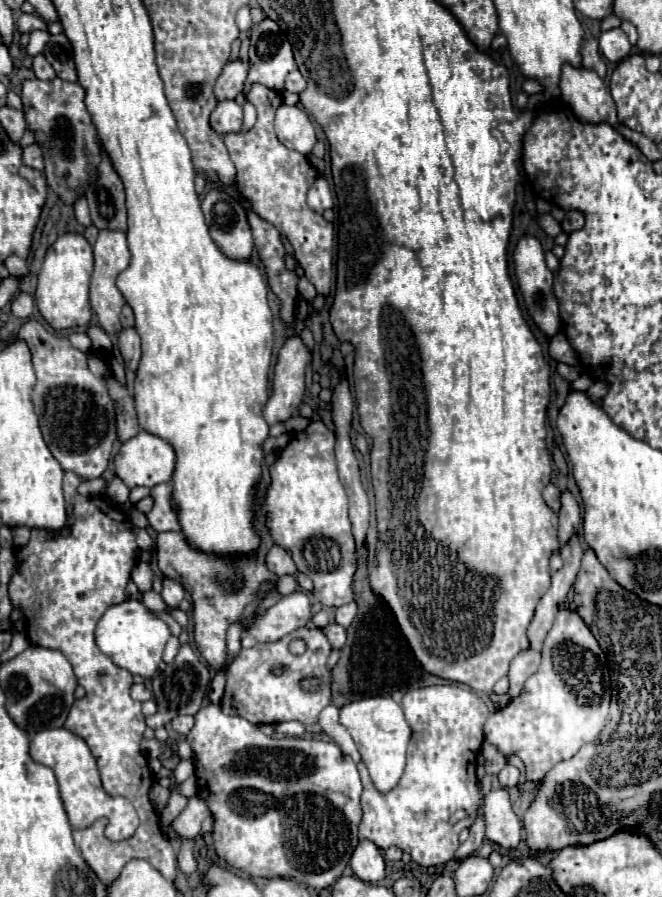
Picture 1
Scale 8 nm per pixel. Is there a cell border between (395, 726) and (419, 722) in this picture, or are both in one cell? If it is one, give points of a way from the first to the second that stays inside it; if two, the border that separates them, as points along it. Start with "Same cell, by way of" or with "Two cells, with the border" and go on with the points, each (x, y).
Two cells, with the border (362, 761), (366, 764), (376, 789), (379, 789), (381, 792), (388, 792), (400, 782), (407, 763), (407, 748), (411, 739), (411, 729), (400, 703)

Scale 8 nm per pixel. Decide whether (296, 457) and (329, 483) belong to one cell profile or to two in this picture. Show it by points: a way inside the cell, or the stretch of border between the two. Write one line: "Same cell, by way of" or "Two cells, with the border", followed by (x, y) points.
Same cell, by way of (323, 483)

